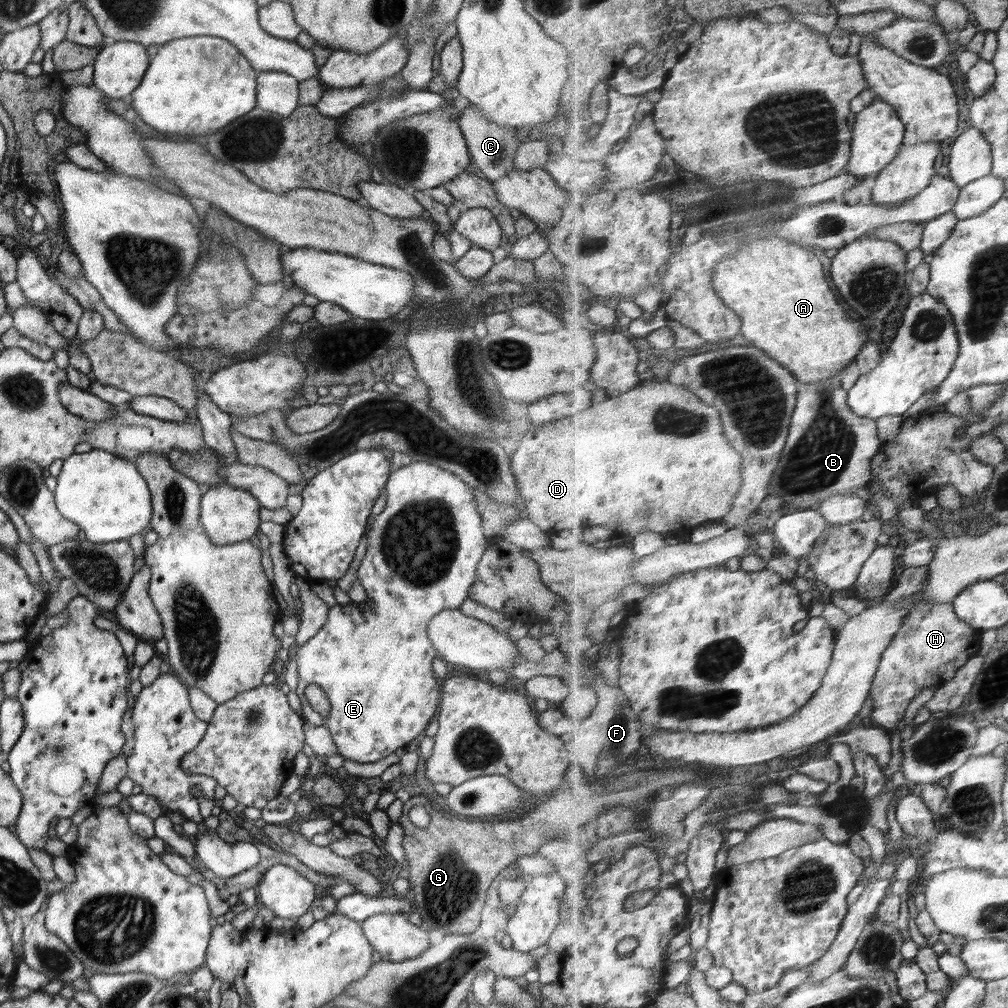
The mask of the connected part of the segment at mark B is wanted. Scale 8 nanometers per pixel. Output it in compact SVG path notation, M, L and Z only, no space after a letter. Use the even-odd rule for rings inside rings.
M845 371L835 378L816 384L802 384L799 390L799 403L793 417L791 435L788 439L783 458L775 470L771 482L771 492L784 499L786 511L806 510L820 507L823 502L837 494L853 494L858 489L868 486L873 480L873 460L883 447L878 432L878 422L868 417L860 417L849 405L849 390L842 388Z

